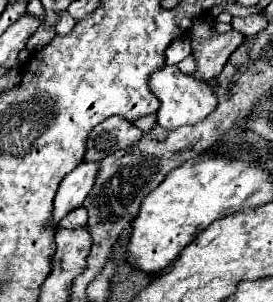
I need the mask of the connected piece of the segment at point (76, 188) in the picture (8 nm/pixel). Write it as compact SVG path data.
M99 160L97 162L81 162L73 172L69 172L61 180L57 196L55 196L55 210L53 210L53 224L55 226L65 216L65 212L79 208L83 204L83 200L87 198L87 194L95 186L99 164L101 164Z

